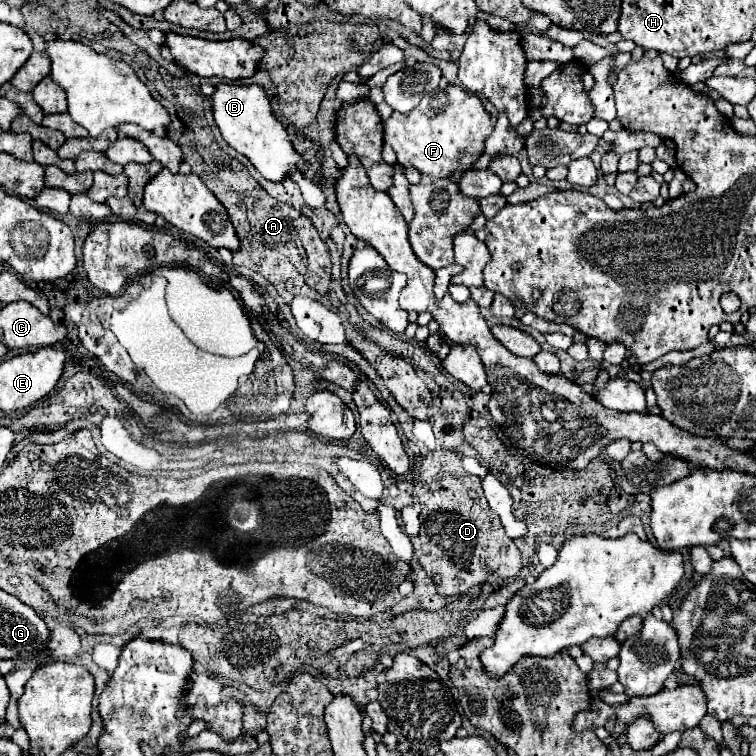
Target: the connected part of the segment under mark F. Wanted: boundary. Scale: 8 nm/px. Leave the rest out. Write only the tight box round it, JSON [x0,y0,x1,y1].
[384,84,496,178]

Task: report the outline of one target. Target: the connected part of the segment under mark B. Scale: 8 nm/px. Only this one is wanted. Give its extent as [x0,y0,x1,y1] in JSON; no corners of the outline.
[212,84,306,182]

